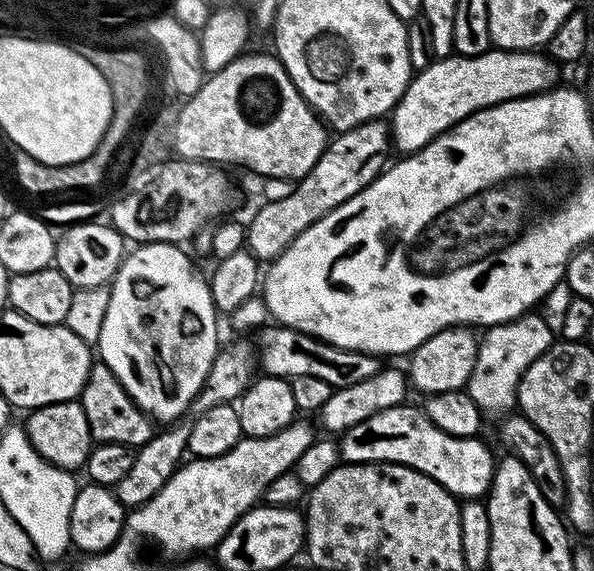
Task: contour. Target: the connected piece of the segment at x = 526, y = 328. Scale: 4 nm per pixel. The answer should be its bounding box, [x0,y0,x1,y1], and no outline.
[466,314,554,410]

